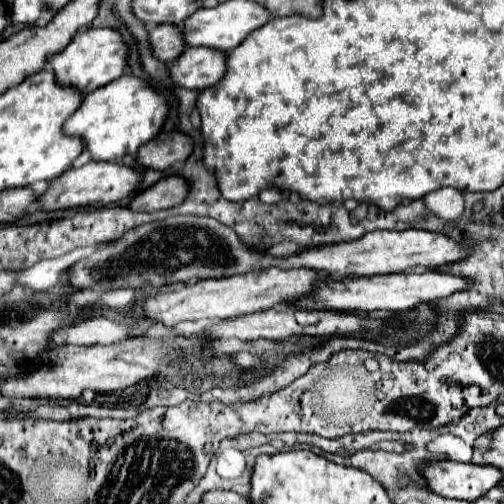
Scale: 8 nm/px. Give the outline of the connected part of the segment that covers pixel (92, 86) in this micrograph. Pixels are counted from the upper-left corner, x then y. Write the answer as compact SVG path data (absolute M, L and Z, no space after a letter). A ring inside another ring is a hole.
M90 28L86 32L78 32L72 42L60 52L48 58L48 68L54 70L60 84L72 84L84 94L118 80L128 66L128 46L118 30L112 28Z

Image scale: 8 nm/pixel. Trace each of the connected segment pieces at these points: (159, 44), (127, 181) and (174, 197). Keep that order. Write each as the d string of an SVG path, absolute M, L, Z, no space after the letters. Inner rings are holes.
M160 24L150 30L150 44L154 48L154 54L164 62L174 62L186 48L182 28L172 24Z
M88 162L80 168L66 170L58 180L52 182L52 186L46 190L46 194L40 198L46 210L60 210L60 208L72 208L72 206L90 206L90 204L112 204L126 196L132 196L140 186L142 176L128 166L114 164L114 162Z
M168 176L156 182L154 186L140 192L132 202L130 208L140 212L154 212L154 210L168 210L184 202L188 196L188 182L182 176Z

